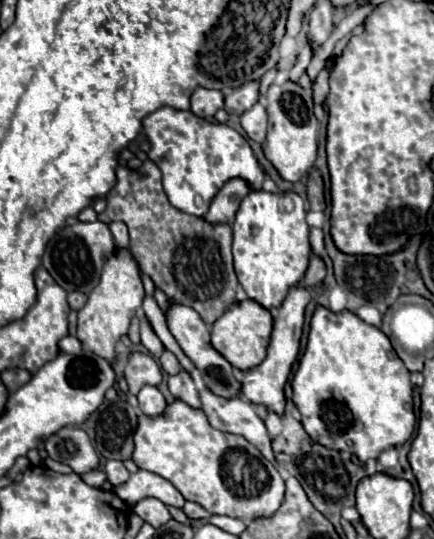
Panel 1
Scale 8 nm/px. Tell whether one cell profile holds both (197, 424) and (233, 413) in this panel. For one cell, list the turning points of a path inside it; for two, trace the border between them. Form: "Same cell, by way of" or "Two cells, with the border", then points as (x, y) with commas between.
Two cells, with the border (201, 409), (204, 411), (208, 422), (216, 430), (235, 434), (236, 436), (243, 436), (250, 444), (256, 446), (268, 460), (274, 462)

